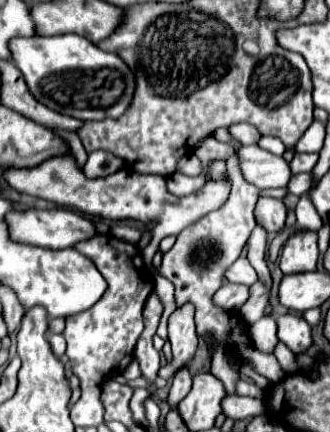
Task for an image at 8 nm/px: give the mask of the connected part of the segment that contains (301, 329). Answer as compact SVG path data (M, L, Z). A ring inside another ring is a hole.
M279 316L277 318L277 336L279 340L293 352L293 354L303 354L311 348L311 326L301 318L301 316Z

